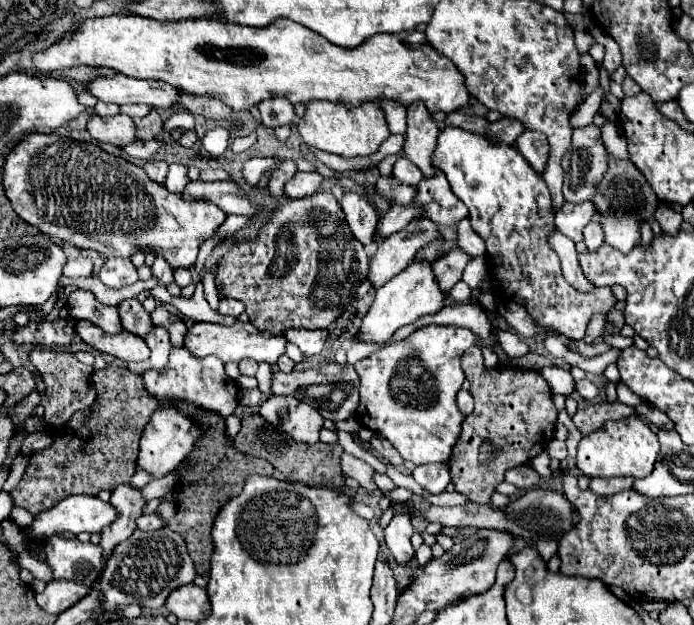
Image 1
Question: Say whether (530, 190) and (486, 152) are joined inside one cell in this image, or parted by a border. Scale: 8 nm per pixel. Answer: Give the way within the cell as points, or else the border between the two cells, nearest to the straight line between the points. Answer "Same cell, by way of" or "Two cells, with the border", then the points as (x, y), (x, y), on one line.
Same cell, by way of (525, 187), (512, 189), (499, 182)

